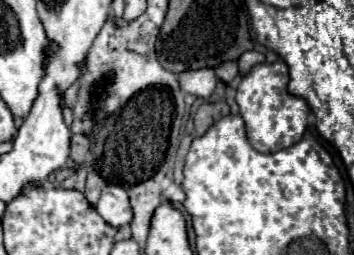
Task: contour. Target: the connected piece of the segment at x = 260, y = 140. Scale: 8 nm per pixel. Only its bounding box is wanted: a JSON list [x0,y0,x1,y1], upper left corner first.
[236,59,310,153]

